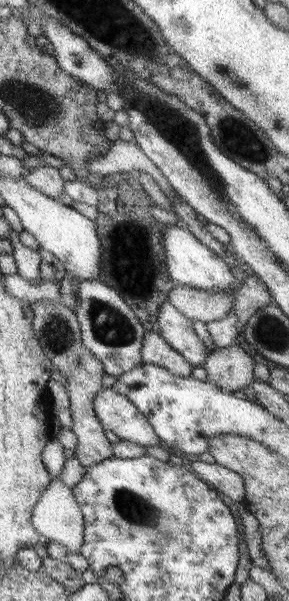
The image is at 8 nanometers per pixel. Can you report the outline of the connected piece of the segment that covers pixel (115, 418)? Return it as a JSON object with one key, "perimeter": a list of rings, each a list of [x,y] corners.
{"perimeter":[[[102,387],[94,398],[94,412],[102,424],[104,430],[112,430],[121,440],[138,444],[142,447],[158,447],[162,442],[152,430],[152,425],[135,406],[128,400],[127,396],[117,393],[112,387]]]}

